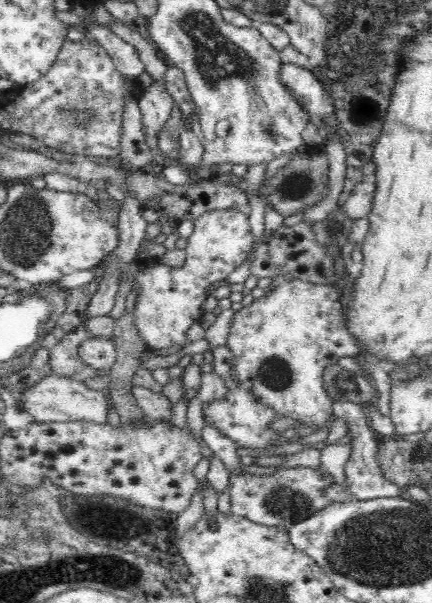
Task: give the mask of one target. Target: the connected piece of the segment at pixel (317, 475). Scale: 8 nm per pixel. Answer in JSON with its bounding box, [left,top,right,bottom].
[201,423,335,530]

